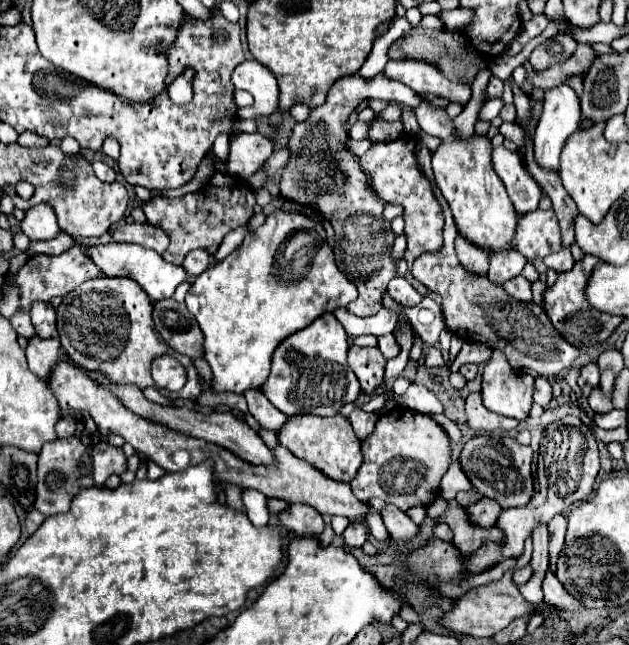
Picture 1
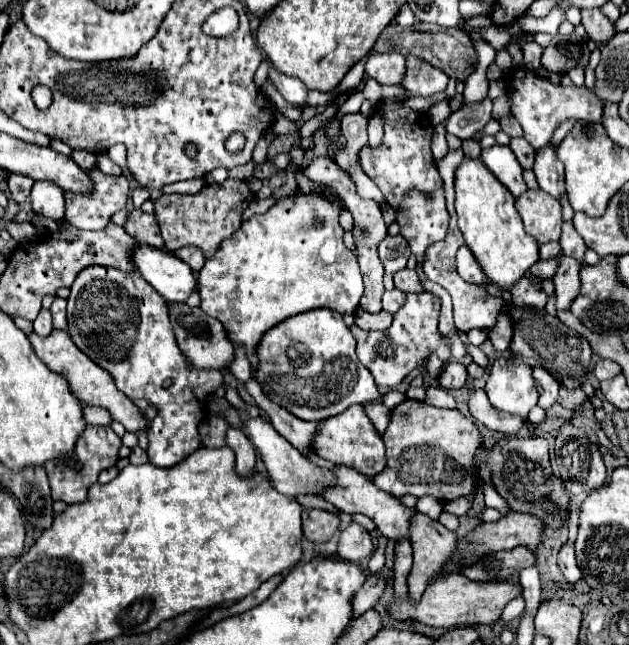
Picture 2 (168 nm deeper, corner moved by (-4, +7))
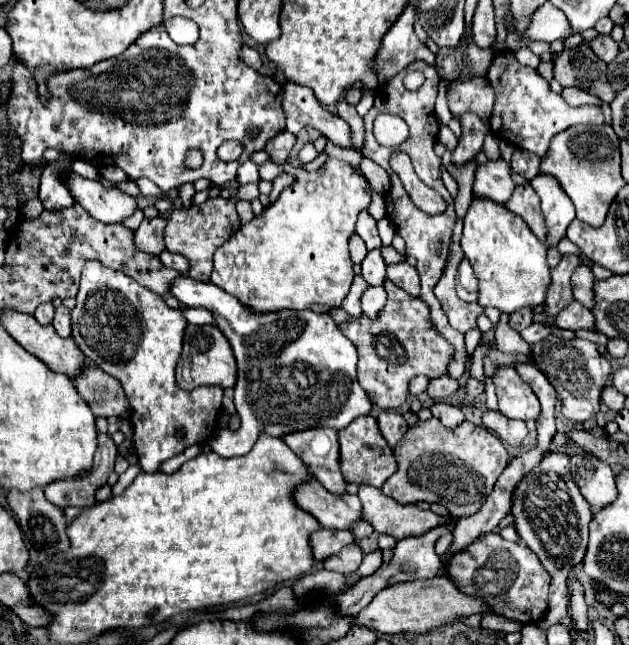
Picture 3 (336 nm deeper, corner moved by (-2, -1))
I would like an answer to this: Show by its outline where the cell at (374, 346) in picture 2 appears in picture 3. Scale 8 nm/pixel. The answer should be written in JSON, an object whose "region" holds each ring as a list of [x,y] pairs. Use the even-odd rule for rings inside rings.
{"region":[[[390,281],[384,283],[384,289],[388,293],[388,303],[378,315],[378,321],[370,321],[368,317],[354,319],[350,317],[346,323],[338,325],[340,331],[354,343],[358,349],[358,381],[368,391],[372,401],[380,405],[382,409],[396,409],[400,407],[408,397],[408,385],[414,375],[426,375],[426,377],[440,377],[448,371],[448,363],[454,357],[454,347],[438,333],[438,329],[432,325],[430,319],[430,307],[422,303],[418,297],[410,297],[400,287],[392,285]]]}

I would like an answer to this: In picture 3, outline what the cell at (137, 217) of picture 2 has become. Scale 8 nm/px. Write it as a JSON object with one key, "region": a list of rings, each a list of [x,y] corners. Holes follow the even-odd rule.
{"region":[[[154,217],[154,219],[144,219],[140,227],[134,231],[134,245],[150,255],[160,255],[164,251],[164,231],[166,219],[164,217]]]}

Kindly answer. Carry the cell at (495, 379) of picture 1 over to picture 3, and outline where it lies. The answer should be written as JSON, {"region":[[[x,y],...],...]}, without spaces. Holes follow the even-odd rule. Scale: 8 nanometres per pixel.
{"region":[[[512,365],[498,367],[494,373],[494,385],[498,395],[498,411],[508,419],[536,419],[540,415],[538,397],[532,393],[530,385],[522,381]]]}

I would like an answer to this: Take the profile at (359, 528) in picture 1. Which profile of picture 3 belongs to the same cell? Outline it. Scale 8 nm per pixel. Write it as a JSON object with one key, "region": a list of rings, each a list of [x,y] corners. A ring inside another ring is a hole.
{"region":[[[350,543],[346,545],[346,549],[340,549],[336,555],[328,557],[324,561],[324,569],[328,571],[336,571],[336,573],[354,573],[360,563],[362,563],[362,549],[358,543]]]}

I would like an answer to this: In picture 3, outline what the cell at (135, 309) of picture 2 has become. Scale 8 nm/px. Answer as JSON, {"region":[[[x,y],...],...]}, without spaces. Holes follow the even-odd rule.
{"region":[[[88,261],[82,271],[76,307],[70,315],[72,339],[78,349],[124,387],[132,407],[132,443],[142,471],[156,473],[164,461],[214,435],[216,419],[222,409],[220,385],[184,393],[174,379],[186,329],[186,319],[178,309],[170,309],[160,295],[144,289],[132,281],[132,277],[108,269],[98,261]]]}

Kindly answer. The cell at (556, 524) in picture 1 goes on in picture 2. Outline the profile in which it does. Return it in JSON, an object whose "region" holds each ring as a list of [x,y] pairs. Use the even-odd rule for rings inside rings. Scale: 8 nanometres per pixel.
{"region":[[[564,543],[562,549],[560,549],[560,555],[558,555],[558,565],[566,577],[568,583],[576,583],[584,577],[582,569],[578,569],[576,565],[576,559],[574,559],[574,545],[572,543]]]}

